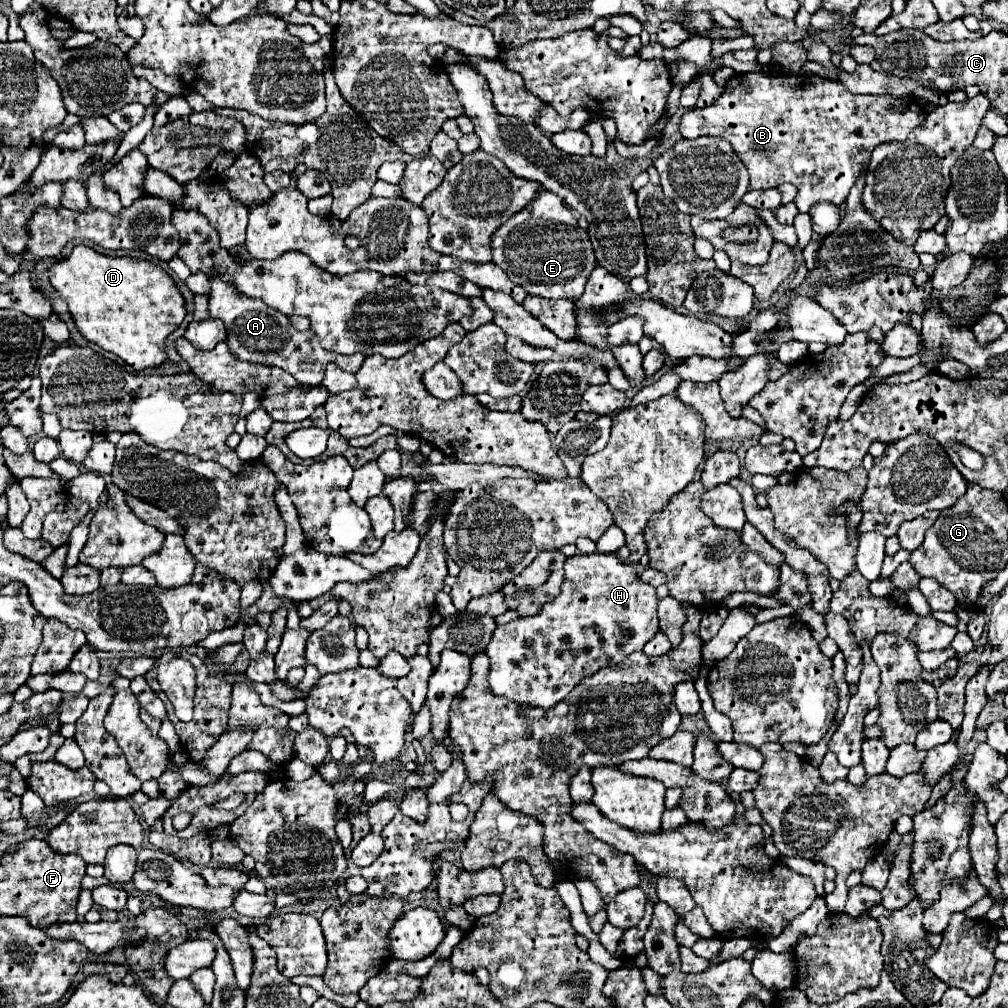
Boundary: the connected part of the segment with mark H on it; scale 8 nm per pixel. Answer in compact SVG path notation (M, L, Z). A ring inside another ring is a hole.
M612 553L574 555L564 563L564 587L562 593L542 607L534 617L520 617L502 627L496 627L486 655L490 657L488 685L492 695L504 697L516 703L528 703L532 707L552 707L562 701L582 679L594 675L606 665L620 663L626 655L640 651L658 631L656 615L656 589L642 583L630 563L620 561Z

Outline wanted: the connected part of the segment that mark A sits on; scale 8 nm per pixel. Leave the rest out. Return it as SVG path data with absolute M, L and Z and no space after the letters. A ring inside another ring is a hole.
M220 277L210 279L210 301L208 301L208 311L210 317L216 317L224 321L226 331L228 331L228 349L244 361L250 363L262 363L262 365L276 365L284 371L288 371L298 383L302 385L320 385L324 377L326 363L338 363L344 371L356 373L364 361L364 355L354 353L354 355L340 355L332 353L320 347L318 337L312 331L296 331L292 329L288 315L264 305L258 299L250 299L246 295L240 295L236 287L230 283L224 283Z

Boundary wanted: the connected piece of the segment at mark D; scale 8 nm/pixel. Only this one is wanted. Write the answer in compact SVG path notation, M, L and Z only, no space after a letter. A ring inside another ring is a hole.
M76 245L72 253L64 259L58 259L48 269L48 279L52 287L62 295L68 303L72 319L82 333L84 339L96 343L98 347L118 355L136 371L156 367L166 359L164 341L168 333L172 333L184 319L184 297L176 289L170 275L156 263L146 259L132 259L132 257L106 257L88 245Z

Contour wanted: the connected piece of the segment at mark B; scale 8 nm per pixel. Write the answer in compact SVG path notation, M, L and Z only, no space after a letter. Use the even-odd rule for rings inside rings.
M744 73L730 79L720 99L708 107L690 109L680 121L680 133L686 139L700 135L712 135L728 139L740 161L748 167L750 189L778 187L780 183L792 183L798 193L794 197L796 207L806 213L814 203L828 201L842 205L848 191L866 169L872 151L884 141L902 141L908 133L918 127L926 111L914 97L892 97L892 95L854 95L844 89L842 83L822 79L812 73Z

